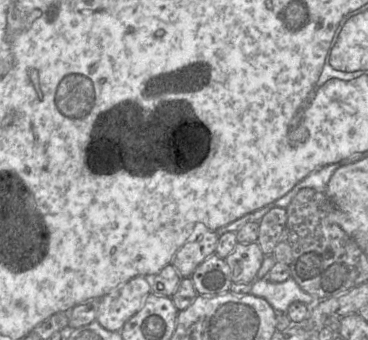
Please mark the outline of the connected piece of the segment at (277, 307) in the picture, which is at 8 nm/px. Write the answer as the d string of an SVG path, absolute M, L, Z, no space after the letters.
M292 276L284 282L257 278L252 283L251 294L264 298L277 313L287 313L290 305L296 301L303 302L309 307L322 301L305 292Z

